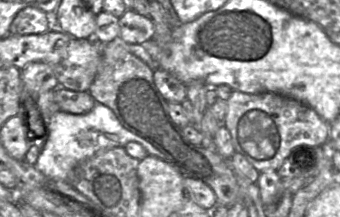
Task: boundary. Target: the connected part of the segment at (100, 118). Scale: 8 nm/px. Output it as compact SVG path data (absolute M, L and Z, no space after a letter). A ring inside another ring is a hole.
M96 102L93 109L86 114L71 114L58 110L50 119L48 136L34 166L48 177L68 180L70 172L79 162L92 157L99 151L124 147L129 142L141 144L149 155L166 161L163 154L143 140L142 137L127 130L120 123L115 113L101 103Z

